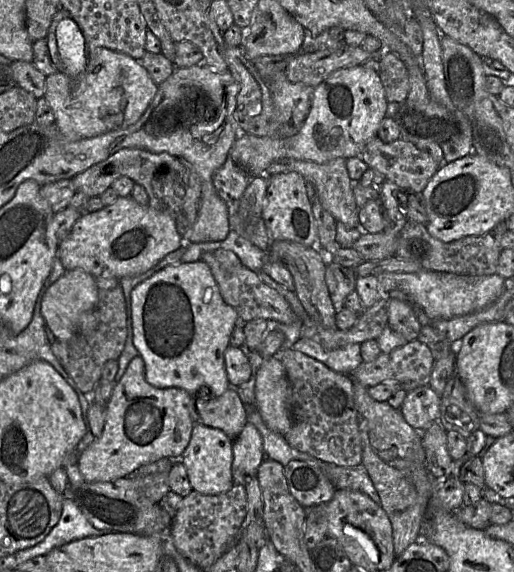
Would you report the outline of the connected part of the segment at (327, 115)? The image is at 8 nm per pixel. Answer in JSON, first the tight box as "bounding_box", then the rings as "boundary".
{"bounding_box":[229,65,387,177],"boundary":[[[364,65],[339,69],[314,88],[310,112],[297,134],[282,138],[240,133],[229,156],[251,177],[265,174],[272,163],[285,159],[326,163],[336,158],[360,157],[366,144],[377,136],[387,105],[376,71]]]}

